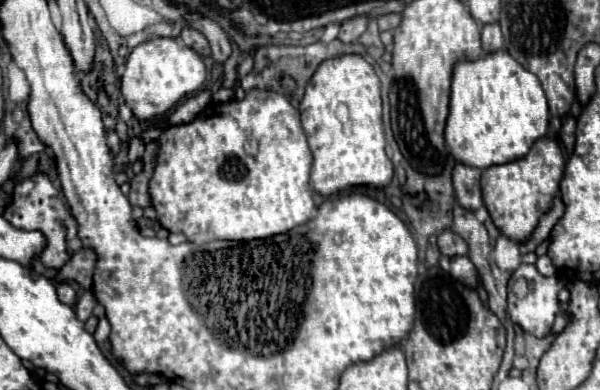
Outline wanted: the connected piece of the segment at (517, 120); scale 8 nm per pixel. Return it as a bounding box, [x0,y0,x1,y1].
[446,50,550,168]

